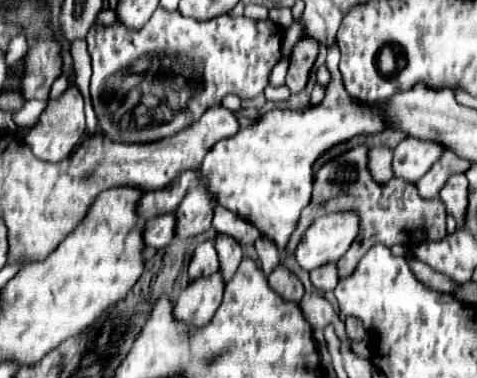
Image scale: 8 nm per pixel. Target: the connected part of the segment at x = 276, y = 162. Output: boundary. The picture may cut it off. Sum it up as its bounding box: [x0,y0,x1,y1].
[198,44,390,258]

